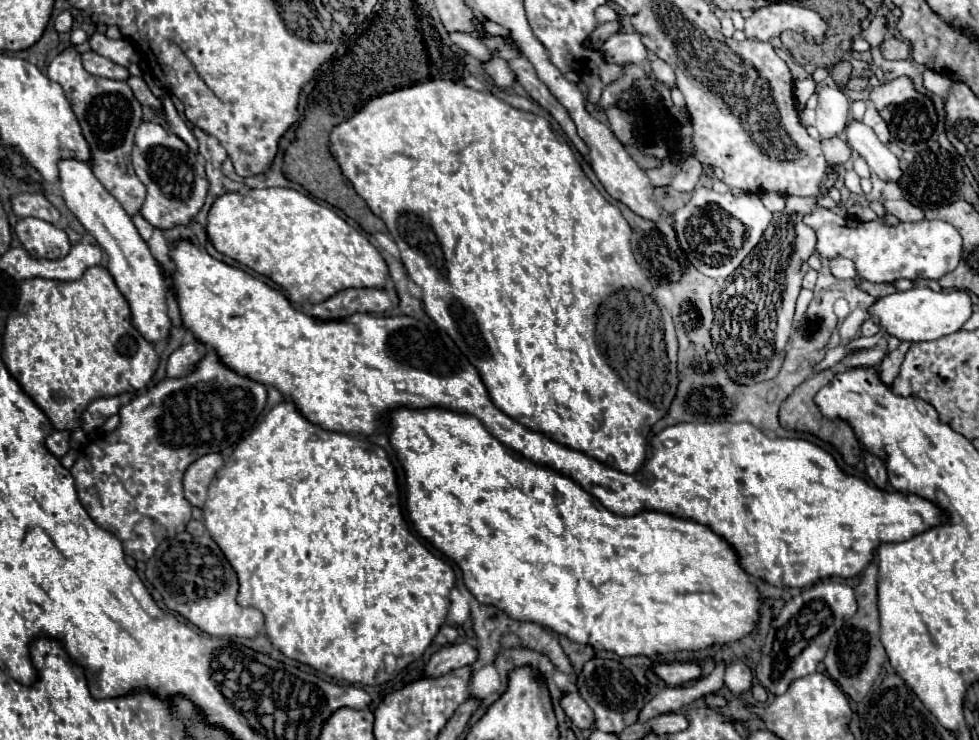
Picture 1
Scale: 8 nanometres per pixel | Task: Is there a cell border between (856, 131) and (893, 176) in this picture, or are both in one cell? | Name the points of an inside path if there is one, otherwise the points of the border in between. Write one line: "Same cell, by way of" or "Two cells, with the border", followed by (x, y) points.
Same cell, by way of (887, 166)

